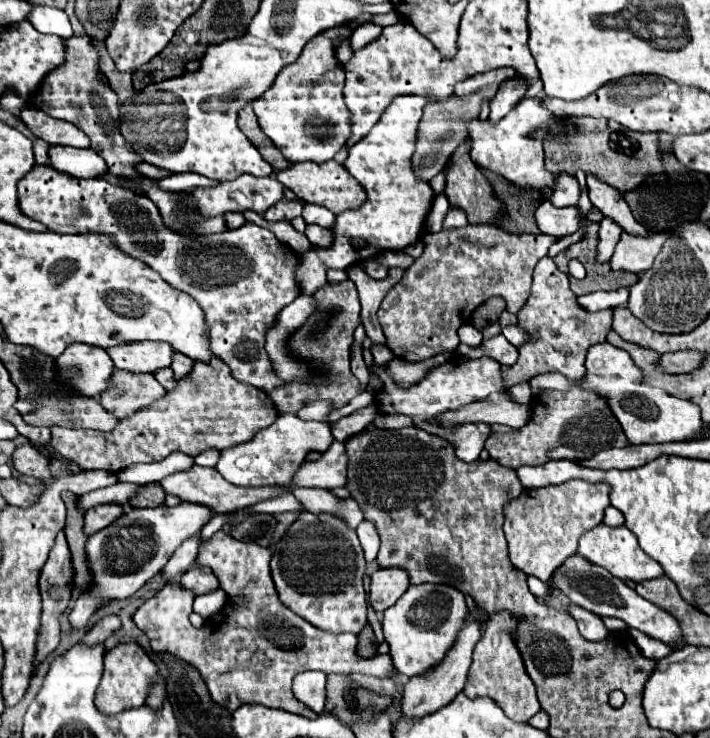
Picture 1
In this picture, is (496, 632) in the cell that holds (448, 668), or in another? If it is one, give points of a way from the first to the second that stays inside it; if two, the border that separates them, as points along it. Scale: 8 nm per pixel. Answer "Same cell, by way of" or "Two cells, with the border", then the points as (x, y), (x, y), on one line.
Two cells, with the border (463, 691), (468, 679), (468, 672), (470, 666), (472, 665), (473, 651), (476, 647), (476, 644), (481, 640), (481, 637)

